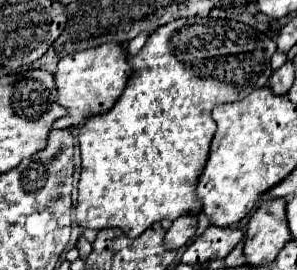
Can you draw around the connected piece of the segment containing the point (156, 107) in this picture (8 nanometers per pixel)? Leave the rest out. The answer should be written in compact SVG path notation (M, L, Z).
M189 17L175 19L153 31L145 47L134 57L127 57L133 73L121 97L109 111L89 117L79 131L81 179L77 223L97 231L119 227L127 237L139 237L155 221L175 221L185 213L197 213L201 201L195 195L195 185L215 133L211 109L221 103L239 101L251 91L265 87L271 77L273 53L273 39L239 21Z

